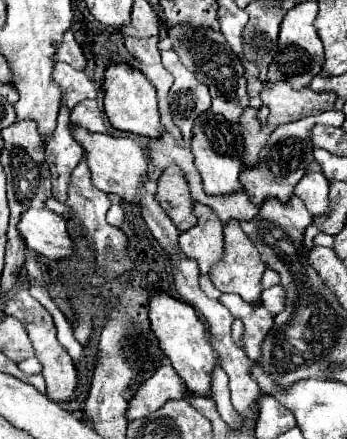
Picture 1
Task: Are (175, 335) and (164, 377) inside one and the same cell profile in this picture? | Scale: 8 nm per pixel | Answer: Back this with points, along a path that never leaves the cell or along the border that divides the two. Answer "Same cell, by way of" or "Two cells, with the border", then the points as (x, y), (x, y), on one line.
Two cells, with the border (168, 360), (171, 361), (176, 373), (184, 380), (187, 392)

